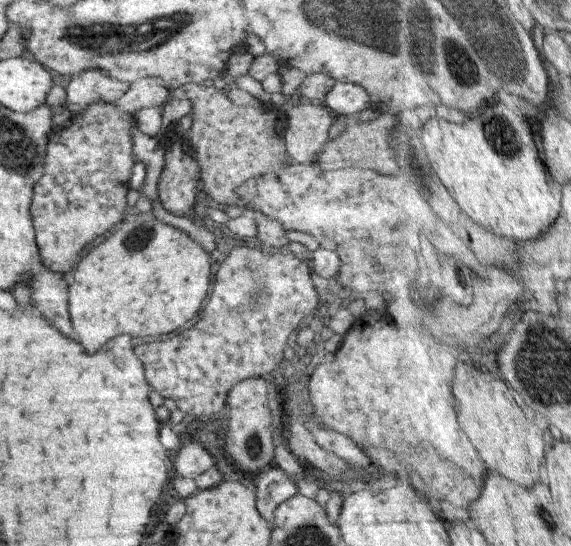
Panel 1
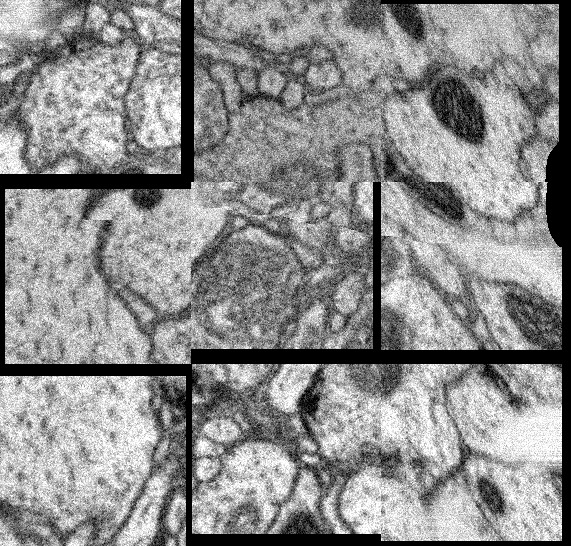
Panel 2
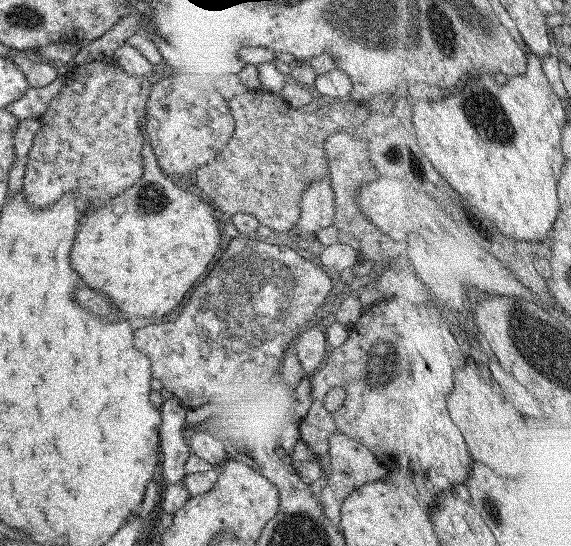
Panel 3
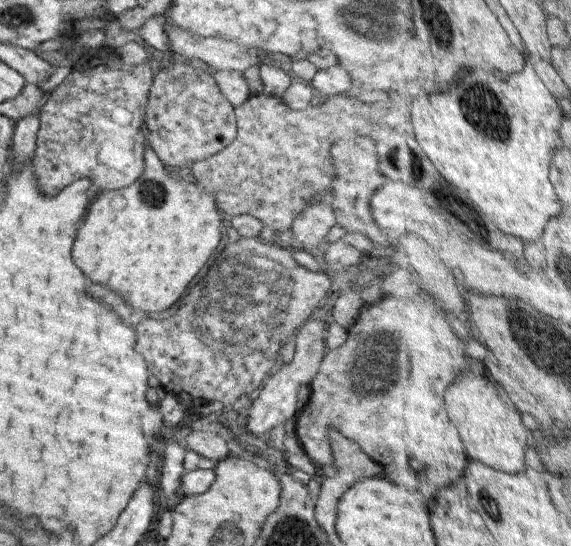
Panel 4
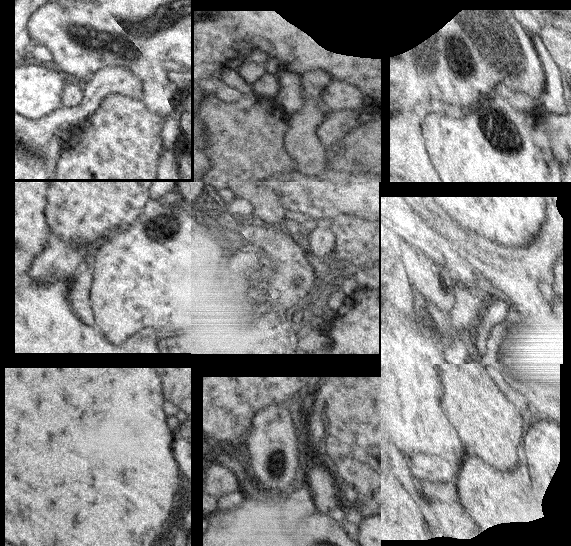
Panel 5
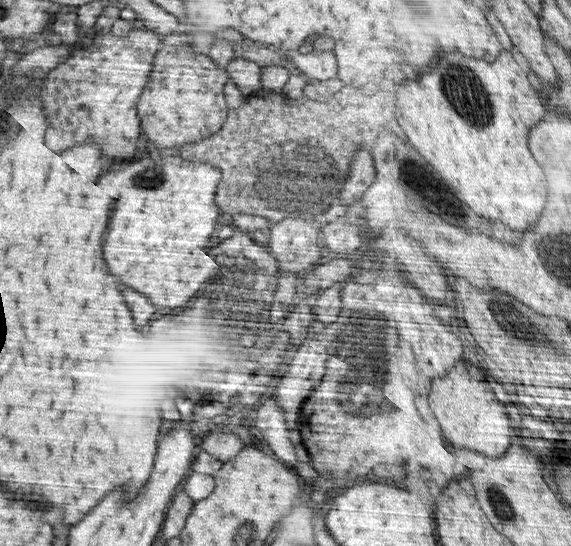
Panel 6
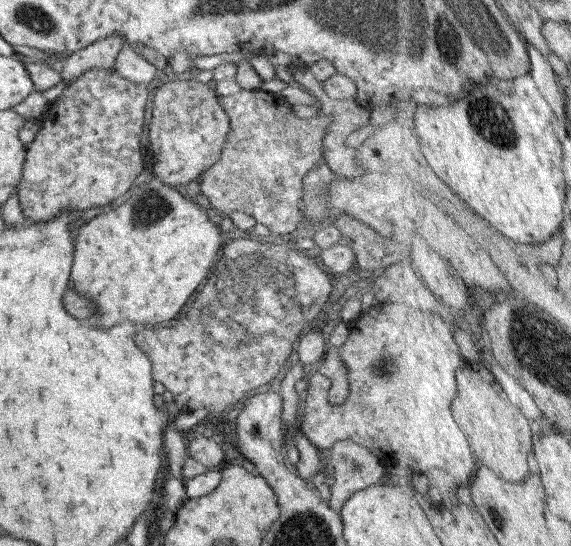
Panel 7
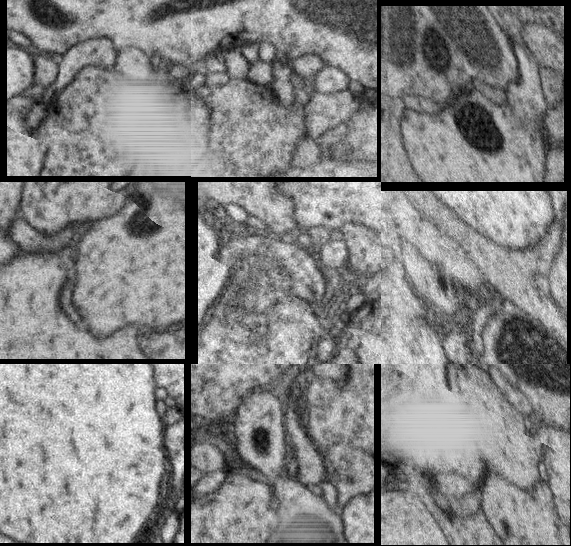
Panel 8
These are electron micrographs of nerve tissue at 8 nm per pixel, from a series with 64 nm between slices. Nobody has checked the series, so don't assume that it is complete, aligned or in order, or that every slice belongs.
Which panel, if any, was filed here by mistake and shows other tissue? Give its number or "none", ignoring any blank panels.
none

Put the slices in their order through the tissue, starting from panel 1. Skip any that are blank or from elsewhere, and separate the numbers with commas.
1, 5, 8, 7, 3, 4, 2, 6

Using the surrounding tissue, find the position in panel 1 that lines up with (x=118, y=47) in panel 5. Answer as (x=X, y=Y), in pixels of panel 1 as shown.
(x=96, y=41)

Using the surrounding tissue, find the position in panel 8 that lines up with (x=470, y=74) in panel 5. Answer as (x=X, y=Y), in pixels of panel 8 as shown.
(x=451, y=75)

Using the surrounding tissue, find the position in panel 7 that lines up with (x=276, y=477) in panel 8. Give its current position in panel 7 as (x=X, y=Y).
(x=274, y=476)

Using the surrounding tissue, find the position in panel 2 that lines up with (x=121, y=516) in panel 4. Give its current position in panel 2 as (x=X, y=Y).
(x=128, y=528)

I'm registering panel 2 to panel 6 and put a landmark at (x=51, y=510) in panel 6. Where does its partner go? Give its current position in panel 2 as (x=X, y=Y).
(x=47, y=515)

